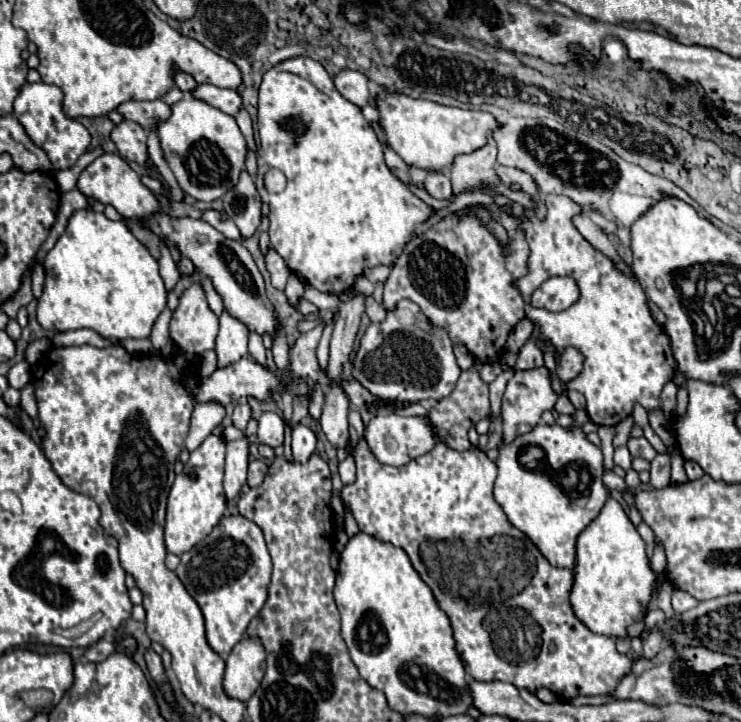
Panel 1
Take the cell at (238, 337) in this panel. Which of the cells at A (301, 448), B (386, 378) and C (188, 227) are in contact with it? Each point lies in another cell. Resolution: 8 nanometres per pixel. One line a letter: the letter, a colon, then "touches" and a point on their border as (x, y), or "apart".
A: apart
B: apart
C: touches (237, 319)

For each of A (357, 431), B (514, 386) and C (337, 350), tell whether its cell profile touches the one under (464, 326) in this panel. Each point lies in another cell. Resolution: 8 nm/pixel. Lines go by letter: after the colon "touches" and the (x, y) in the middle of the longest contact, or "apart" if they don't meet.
A: apart
B: apart
C: apart

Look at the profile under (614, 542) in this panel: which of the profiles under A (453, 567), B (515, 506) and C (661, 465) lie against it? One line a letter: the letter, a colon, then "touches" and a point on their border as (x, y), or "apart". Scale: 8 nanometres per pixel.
A: touches (577, 617)
B: touches (585, 527)
C: apart

